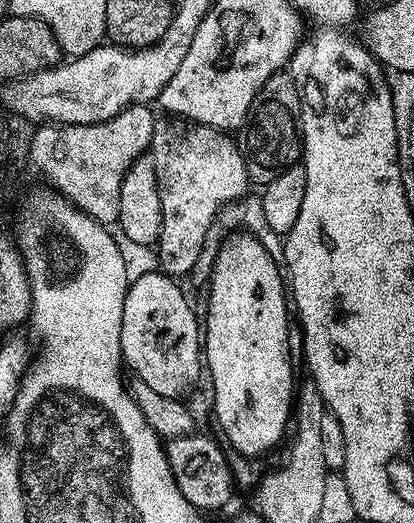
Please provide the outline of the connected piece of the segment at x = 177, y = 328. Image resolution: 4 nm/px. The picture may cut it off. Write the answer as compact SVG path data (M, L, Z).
M163 272L144 273L133 280L124 294L124 310L120 323L120 356L123 364L134 371L135 379L146 383L158 395L183 398L184 392L202 377L202 329L192 314L184 293Z

